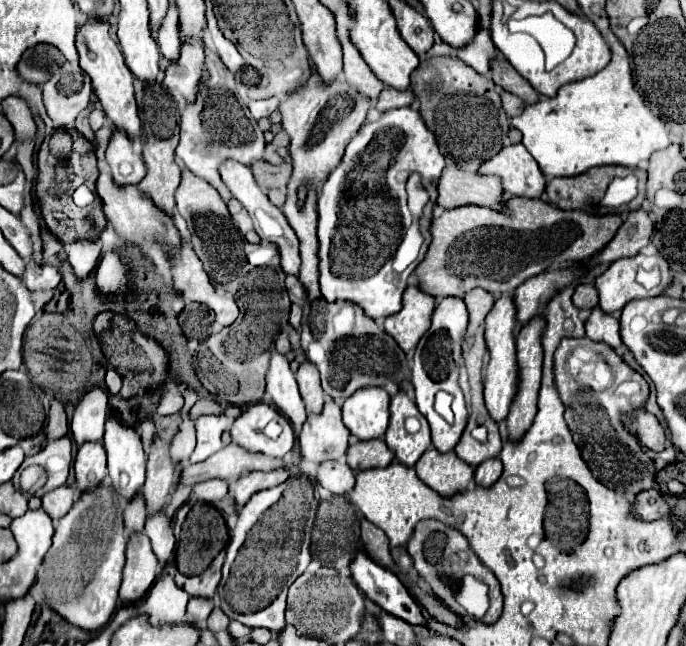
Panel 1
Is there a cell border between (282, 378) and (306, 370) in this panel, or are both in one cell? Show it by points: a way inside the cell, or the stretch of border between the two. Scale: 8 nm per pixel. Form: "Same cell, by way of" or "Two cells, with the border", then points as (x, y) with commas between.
Two cells, with the border (295, 374), (302, 400), (304, 401), (307, 413), (309, 415)

